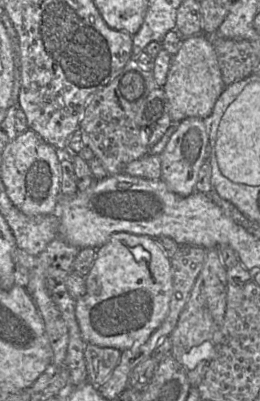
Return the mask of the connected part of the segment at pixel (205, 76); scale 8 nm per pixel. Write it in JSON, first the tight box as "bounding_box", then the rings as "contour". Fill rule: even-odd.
{"bounding_box":[163,33,225,122],"contour":[[[200,33],[183,38],[177,53],[172,55],[167,80],[163,86],[171,120],[180,122],[188,117],[208,118],[225,87],[209,37]]]}

